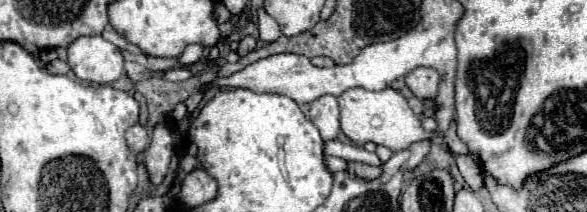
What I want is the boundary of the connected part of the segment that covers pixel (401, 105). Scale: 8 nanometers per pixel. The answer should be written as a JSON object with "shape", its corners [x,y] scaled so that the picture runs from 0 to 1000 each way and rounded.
{"shape":[[[618,415],[588,425],[578,453],[578,509],[581,509],[581,613],[584,613],[584,632],[612,689],[635,670],[642,689],[659,689],[670,717],[680,717],[680,708],[690,708],[700,679],[717,670],[717,660],[744,670],[744,632],[731,623],[717,594],[717,566],[700,519],[693,462],[670,415],[656,415],[646,434],[629,434]]]}

